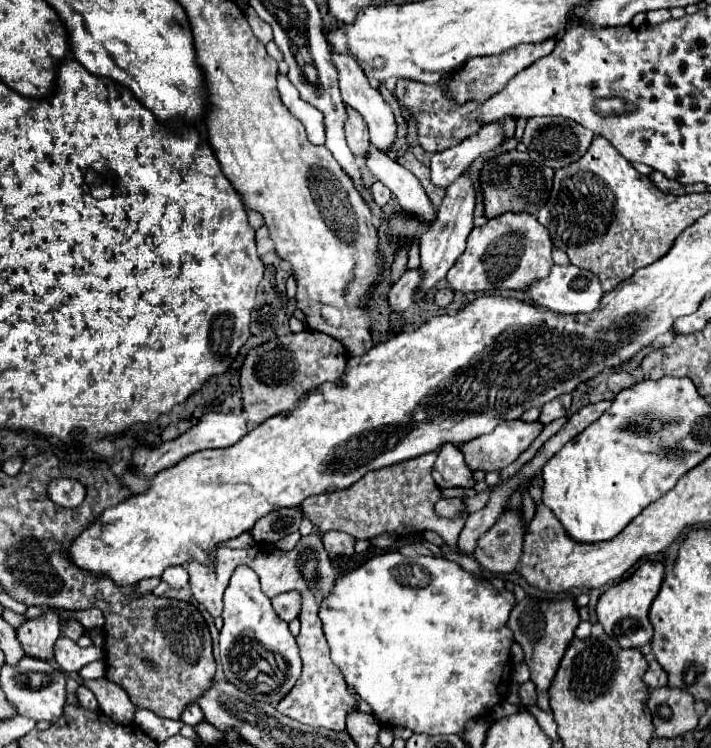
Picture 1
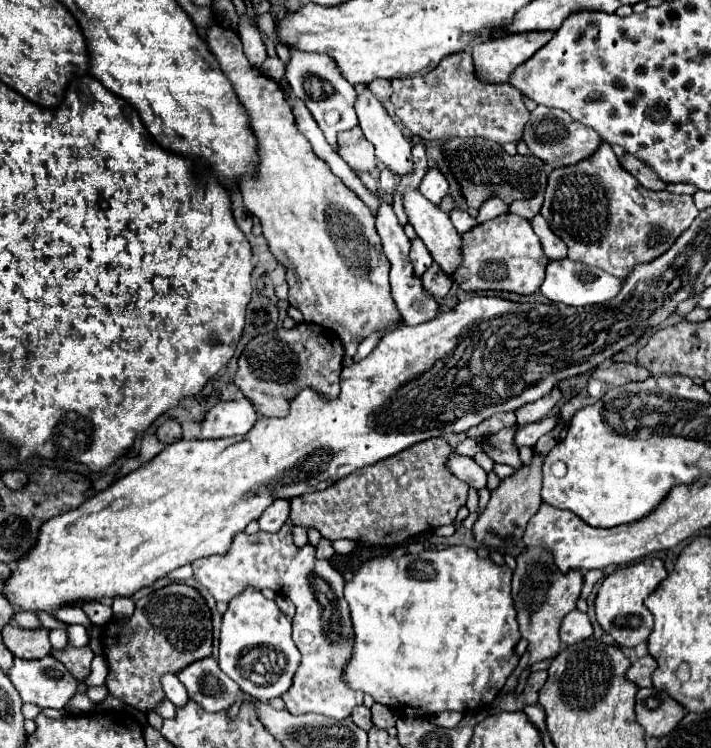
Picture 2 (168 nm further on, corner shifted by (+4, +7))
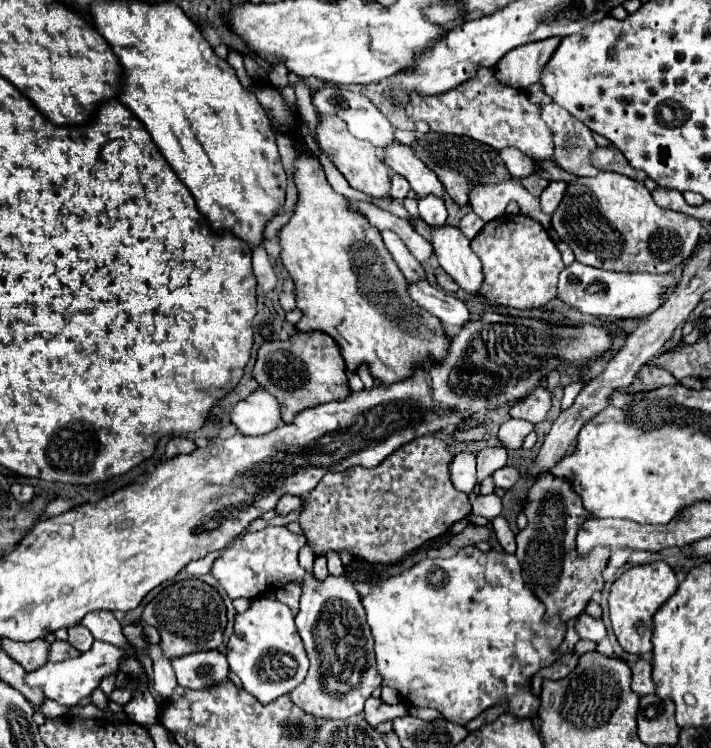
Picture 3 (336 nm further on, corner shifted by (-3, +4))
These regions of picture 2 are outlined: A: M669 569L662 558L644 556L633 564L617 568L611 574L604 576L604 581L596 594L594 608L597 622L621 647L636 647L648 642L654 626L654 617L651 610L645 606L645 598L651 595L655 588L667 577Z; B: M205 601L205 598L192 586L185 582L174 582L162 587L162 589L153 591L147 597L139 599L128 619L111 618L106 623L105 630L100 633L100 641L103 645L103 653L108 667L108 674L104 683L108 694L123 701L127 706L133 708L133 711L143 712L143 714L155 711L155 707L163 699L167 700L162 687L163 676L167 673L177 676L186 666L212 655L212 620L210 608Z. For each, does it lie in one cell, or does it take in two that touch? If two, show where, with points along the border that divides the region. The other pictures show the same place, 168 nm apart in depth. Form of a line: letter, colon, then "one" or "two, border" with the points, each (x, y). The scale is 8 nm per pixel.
A: one
B: one

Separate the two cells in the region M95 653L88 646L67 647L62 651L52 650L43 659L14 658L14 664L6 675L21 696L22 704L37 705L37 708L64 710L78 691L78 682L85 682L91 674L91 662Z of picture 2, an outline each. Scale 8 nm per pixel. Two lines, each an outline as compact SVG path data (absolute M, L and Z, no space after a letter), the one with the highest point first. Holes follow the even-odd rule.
M70 646L62 651L52 650L51 655L65 665L77 682L85 682L91 674L91 662L95 653L88 646L80 648Z
M49 654L43 659L14 658L14 664L6 675L21 696L22 704L37 705L37 708L64 710L78 691L78 682L56 657Z

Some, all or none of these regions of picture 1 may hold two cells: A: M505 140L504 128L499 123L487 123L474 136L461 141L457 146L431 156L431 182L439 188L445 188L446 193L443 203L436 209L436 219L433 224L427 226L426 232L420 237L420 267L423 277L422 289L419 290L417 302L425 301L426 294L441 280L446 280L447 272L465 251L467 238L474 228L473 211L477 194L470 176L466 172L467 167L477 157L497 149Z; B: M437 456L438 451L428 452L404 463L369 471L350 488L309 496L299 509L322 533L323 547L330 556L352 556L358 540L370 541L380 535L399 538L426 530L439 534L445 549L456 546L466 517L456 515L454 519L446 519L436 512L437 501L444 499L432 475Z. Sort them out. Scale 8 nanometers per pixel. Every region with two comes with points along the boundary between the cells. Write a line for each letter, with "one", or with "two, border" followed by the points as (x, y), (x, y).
A: two, border (466, 172), (462, 172), (446, 189)
B: two, border (322, 533), (336, 529), (348, 533), (355, 541)

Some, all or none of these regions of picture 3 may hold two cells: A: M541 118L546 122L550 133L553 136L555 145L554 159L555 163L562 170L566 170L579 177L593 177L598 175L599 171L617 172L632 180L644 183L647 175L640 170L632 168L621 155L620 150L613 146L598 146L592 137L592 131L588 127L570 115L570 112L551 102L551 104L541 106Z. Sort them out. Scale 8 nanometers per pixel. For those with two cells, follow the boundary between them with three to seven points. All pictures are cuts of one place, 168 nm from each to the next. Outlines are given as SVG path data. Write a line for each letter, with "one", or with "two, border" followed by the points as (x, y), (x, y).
A: two, border (596, 144), (591, 149), (588, 158), (589, 162), (599, 170)

